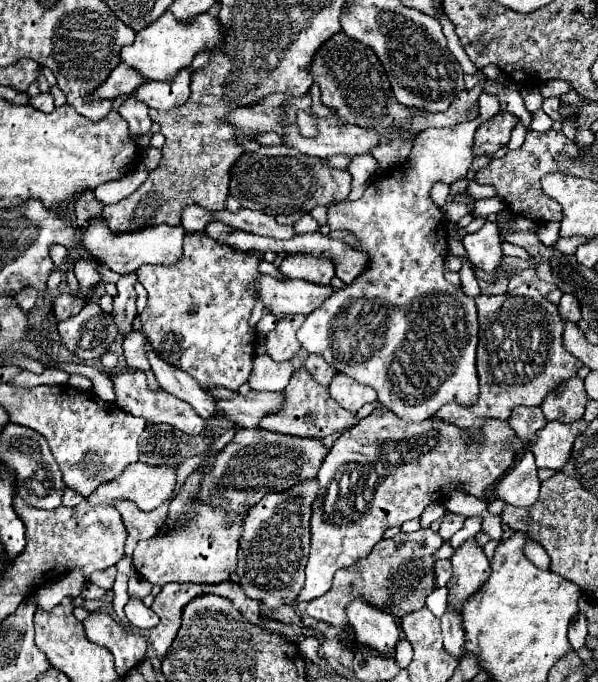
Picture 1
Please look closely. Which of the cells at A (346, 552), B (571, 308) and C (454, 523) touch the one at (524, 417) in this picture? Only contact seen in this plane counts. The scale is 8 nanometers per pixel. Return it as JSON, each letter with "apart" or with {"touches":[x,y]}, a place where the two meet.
{"A":{"touches":[512,429]},"B":"apart","C":"apart"}

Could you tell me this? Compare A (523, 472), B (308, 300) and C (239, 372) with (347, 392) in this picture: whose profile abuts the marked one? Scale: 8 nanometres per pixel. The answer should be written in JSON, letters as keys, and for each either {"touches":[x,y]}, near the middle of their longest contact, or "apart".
{"A":"apart","B":"apart","C":"apart"}

